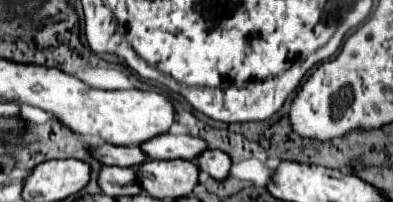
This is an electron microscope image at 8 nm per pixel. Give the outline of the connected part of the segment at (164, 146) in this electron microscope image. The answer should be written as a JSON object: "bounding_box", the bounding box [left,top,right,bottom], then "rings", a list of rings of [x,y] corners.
{"bounding_box":[140,133,208,159],"rings":[[[162,133],[144,143],[140,143],[142,153],[148,159],[196,159],[202,149],[208,145],[192,135],[172,135]]]}

